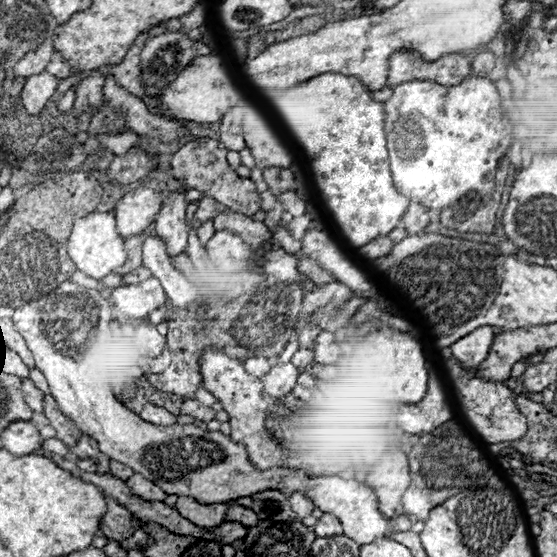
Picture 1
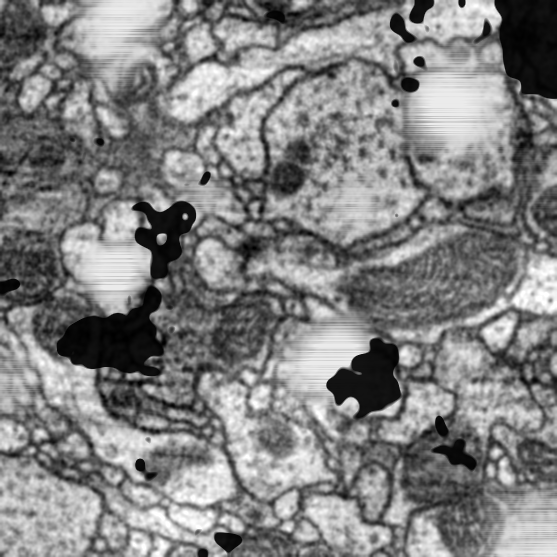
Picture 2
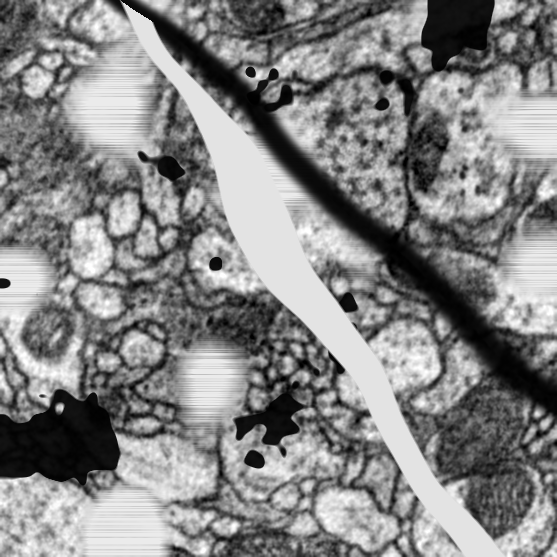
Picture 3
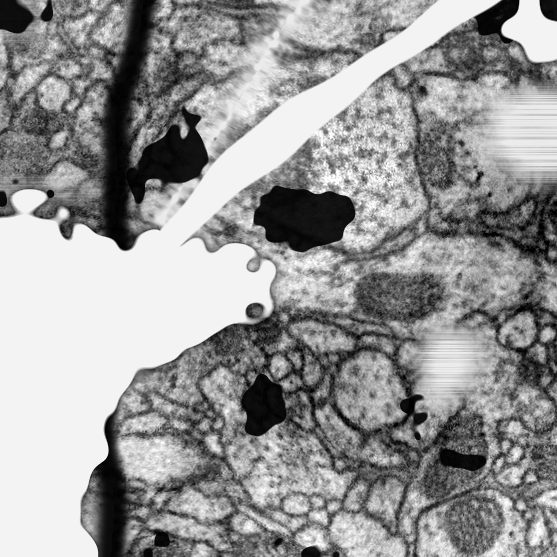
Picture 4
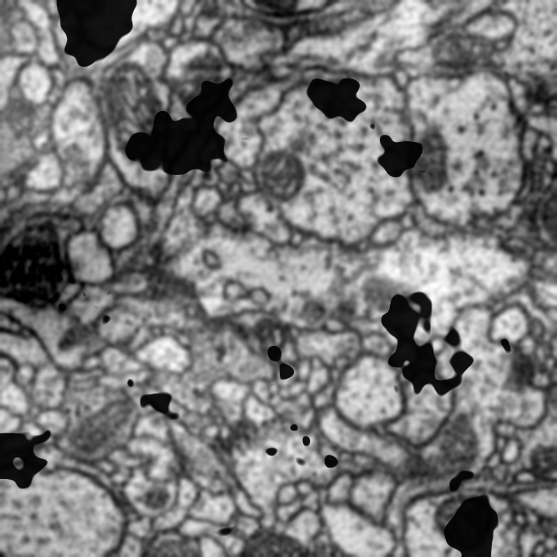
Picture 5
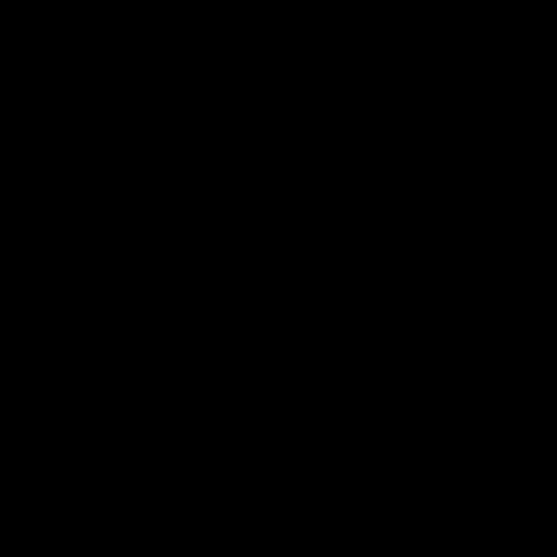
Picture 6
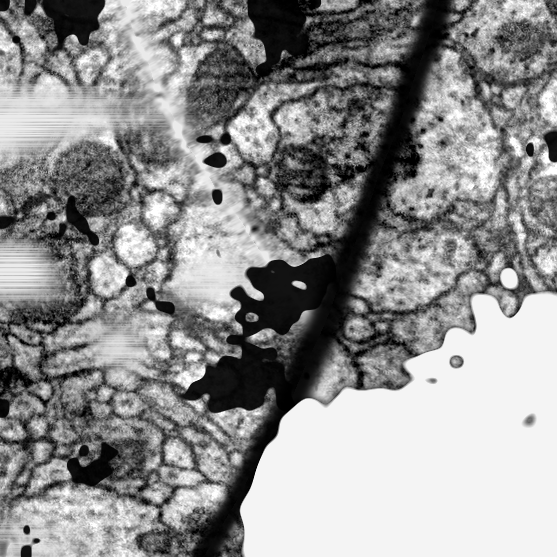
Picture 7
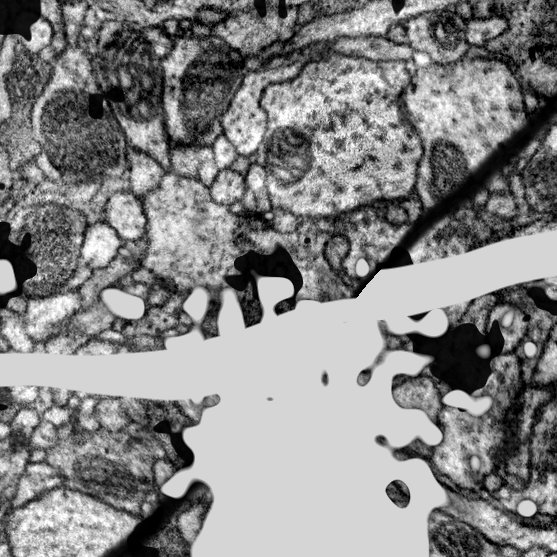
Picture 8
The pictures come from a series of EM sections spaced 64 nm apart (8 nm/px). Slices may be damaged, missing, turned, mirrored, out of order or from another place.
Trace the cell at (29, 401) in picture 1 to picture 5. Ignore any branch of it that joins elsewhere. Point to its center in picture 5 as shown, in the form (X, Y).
(24, 374)

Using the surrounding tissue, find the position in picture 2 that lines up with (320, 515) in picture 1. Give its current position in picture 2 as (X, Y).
(301, 526)

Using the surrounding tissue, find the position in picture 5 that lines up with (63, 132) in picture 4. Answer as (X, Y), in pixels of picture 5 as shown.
(45, 126)

